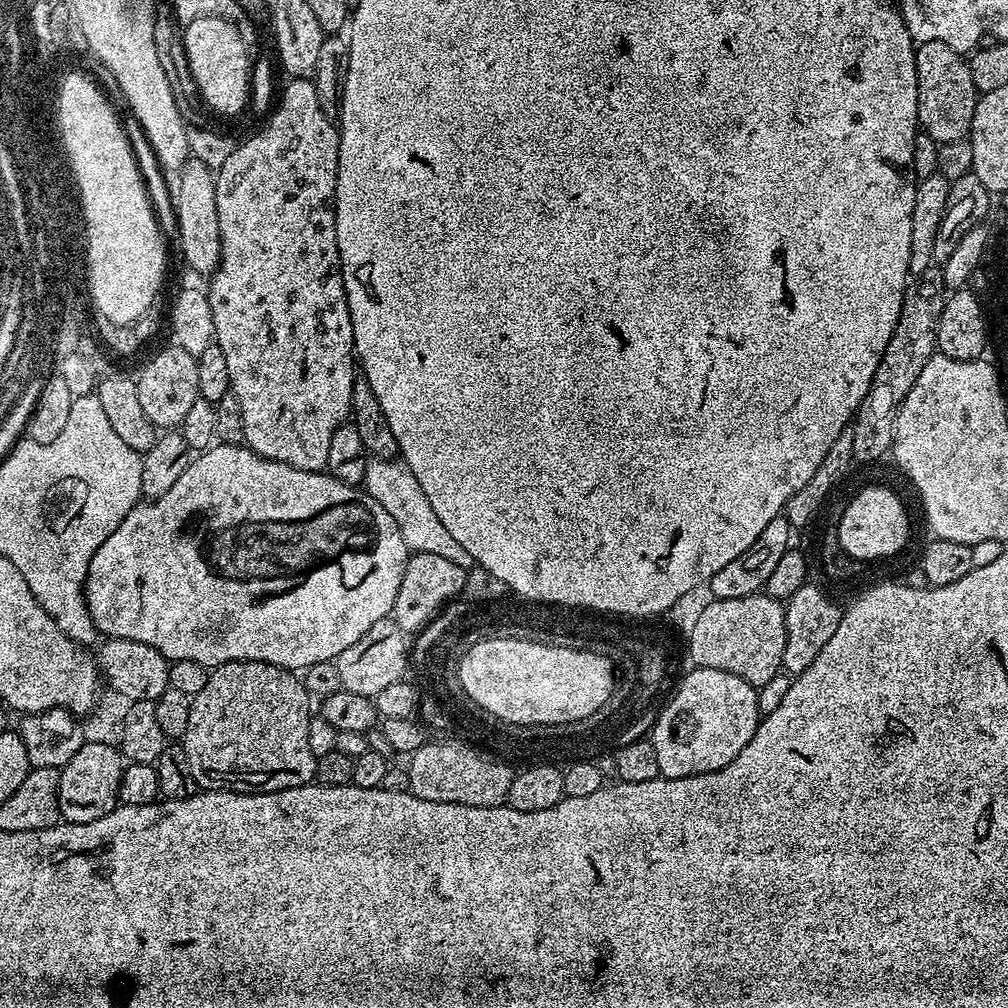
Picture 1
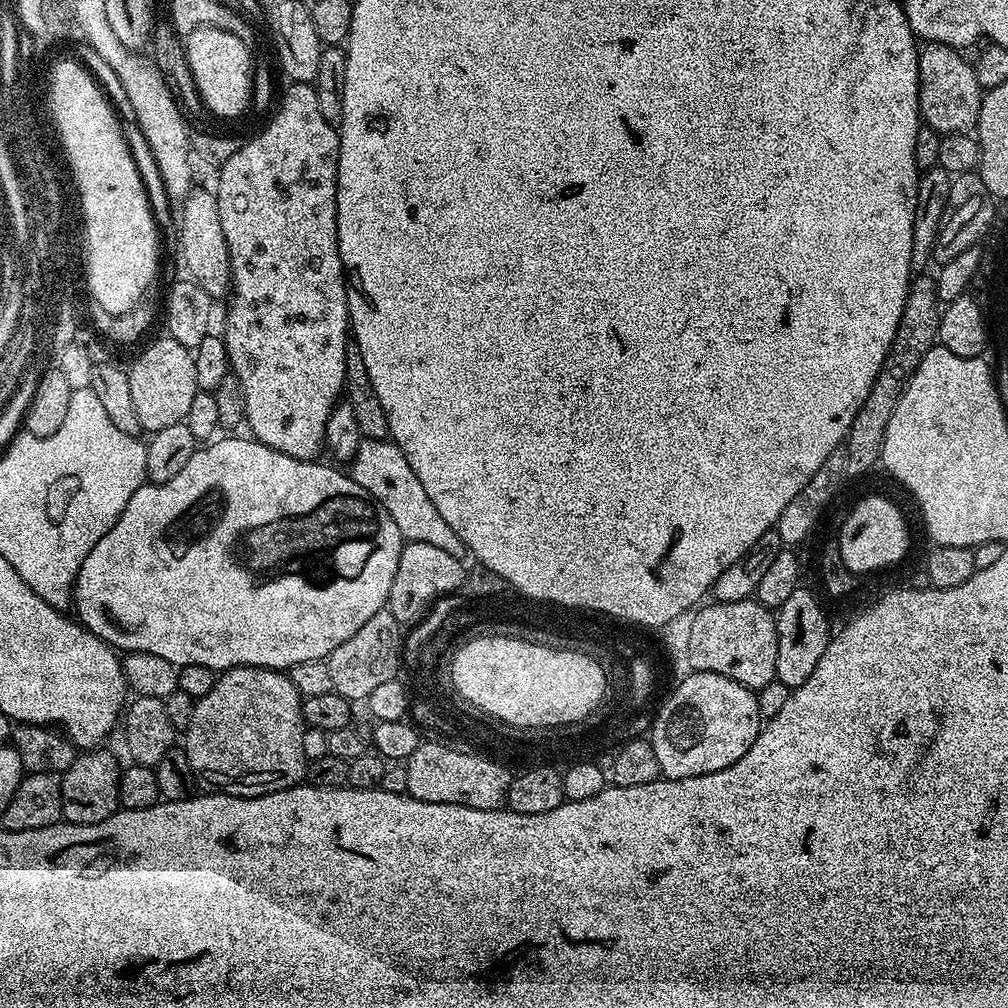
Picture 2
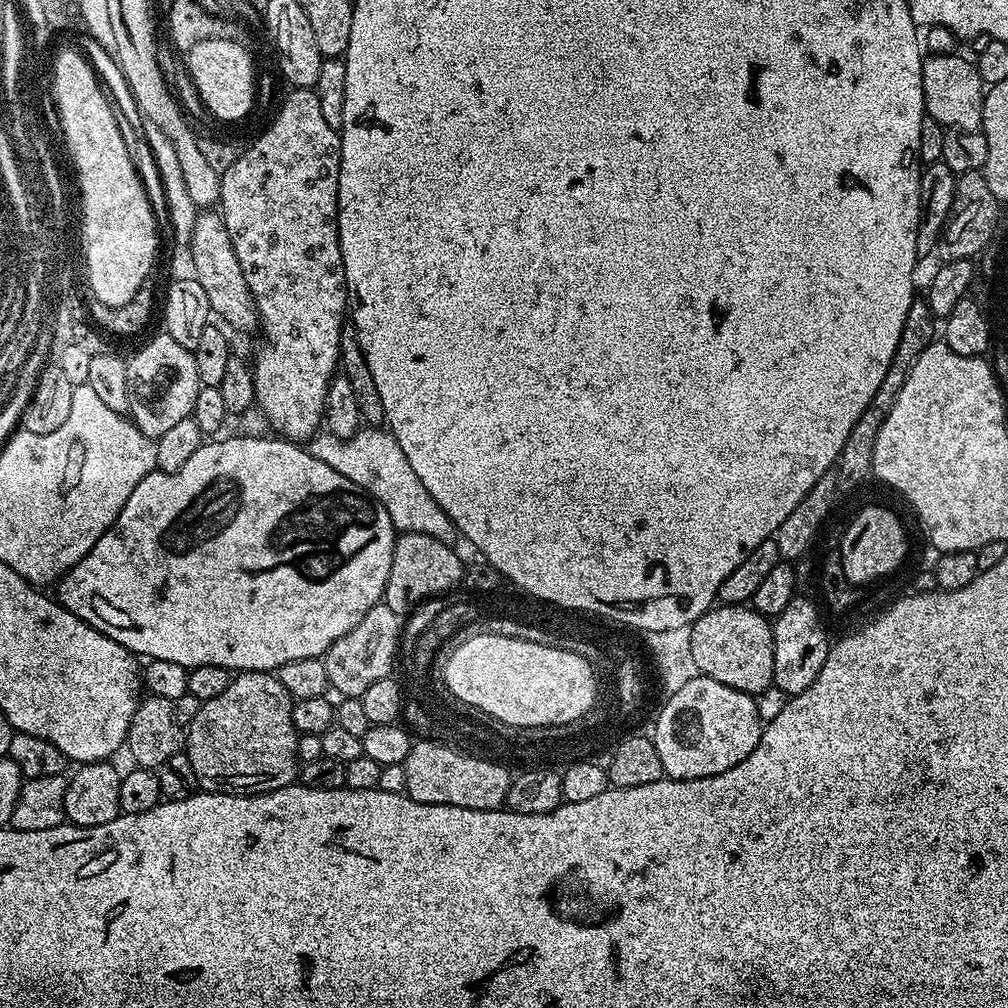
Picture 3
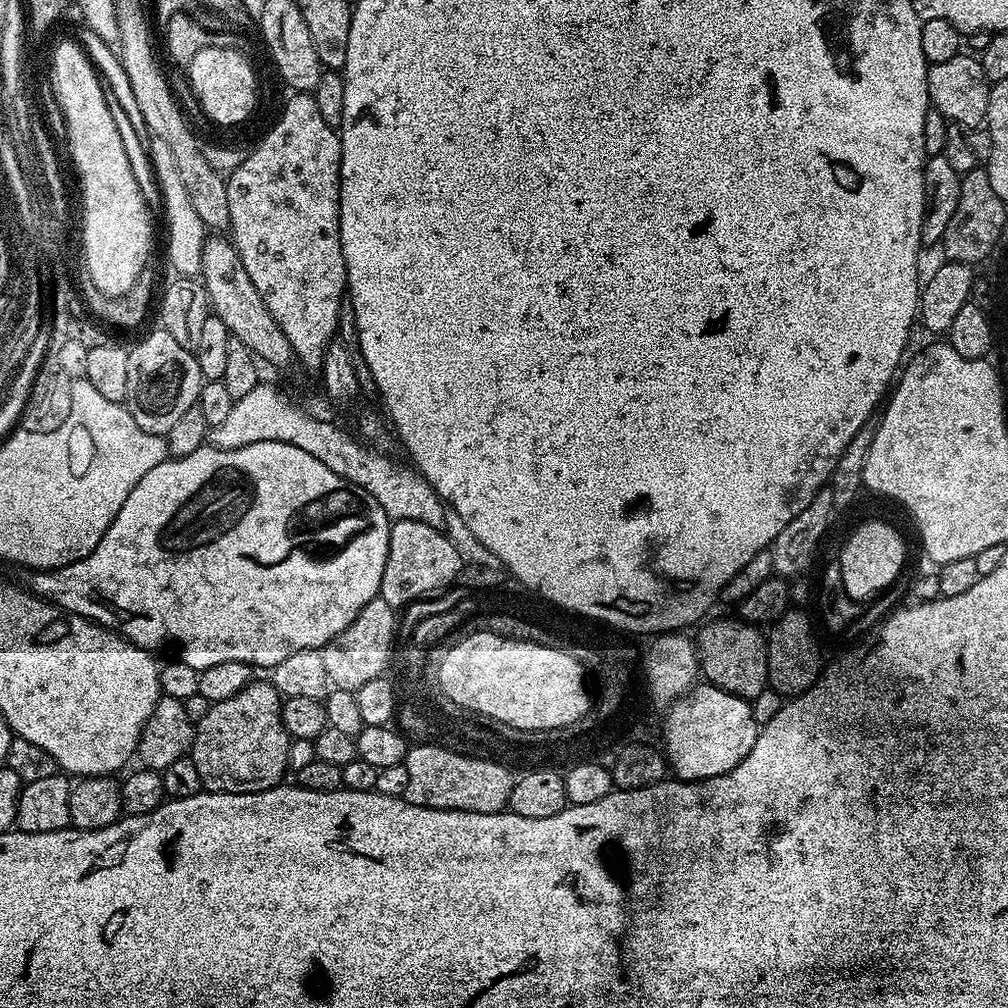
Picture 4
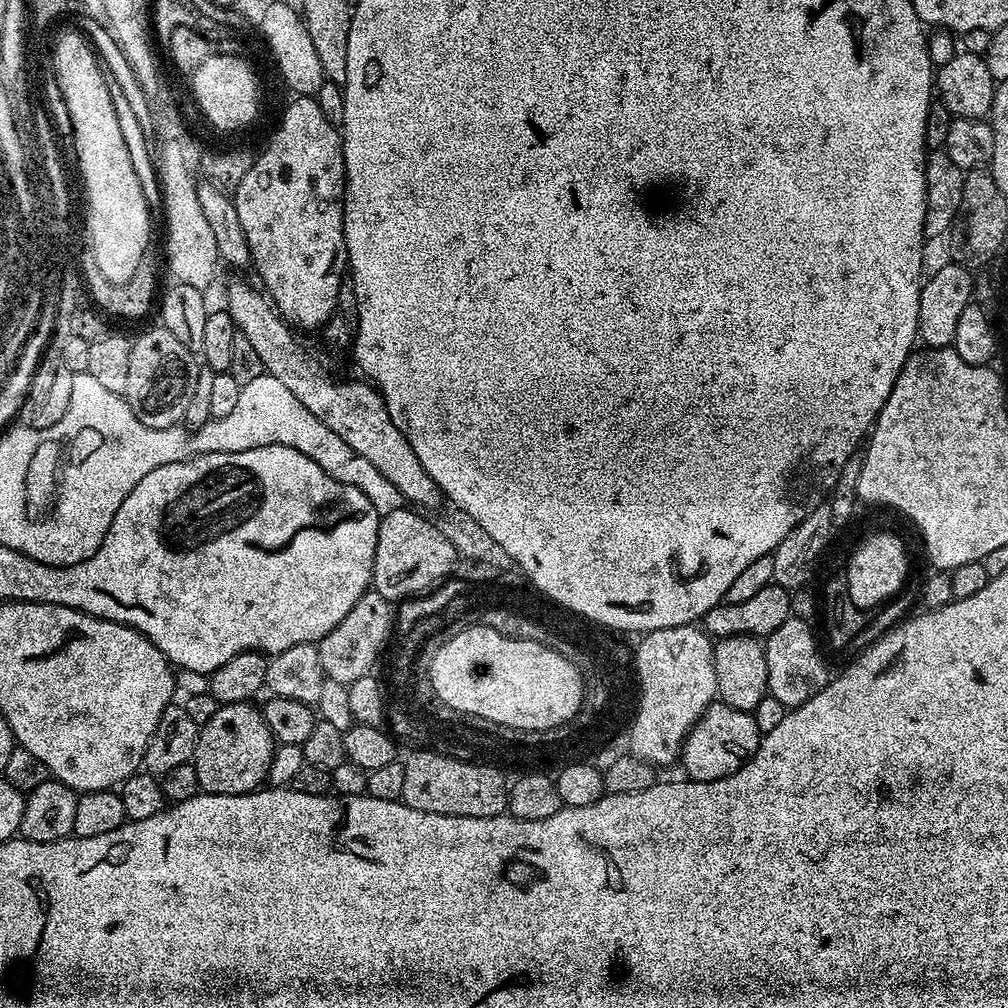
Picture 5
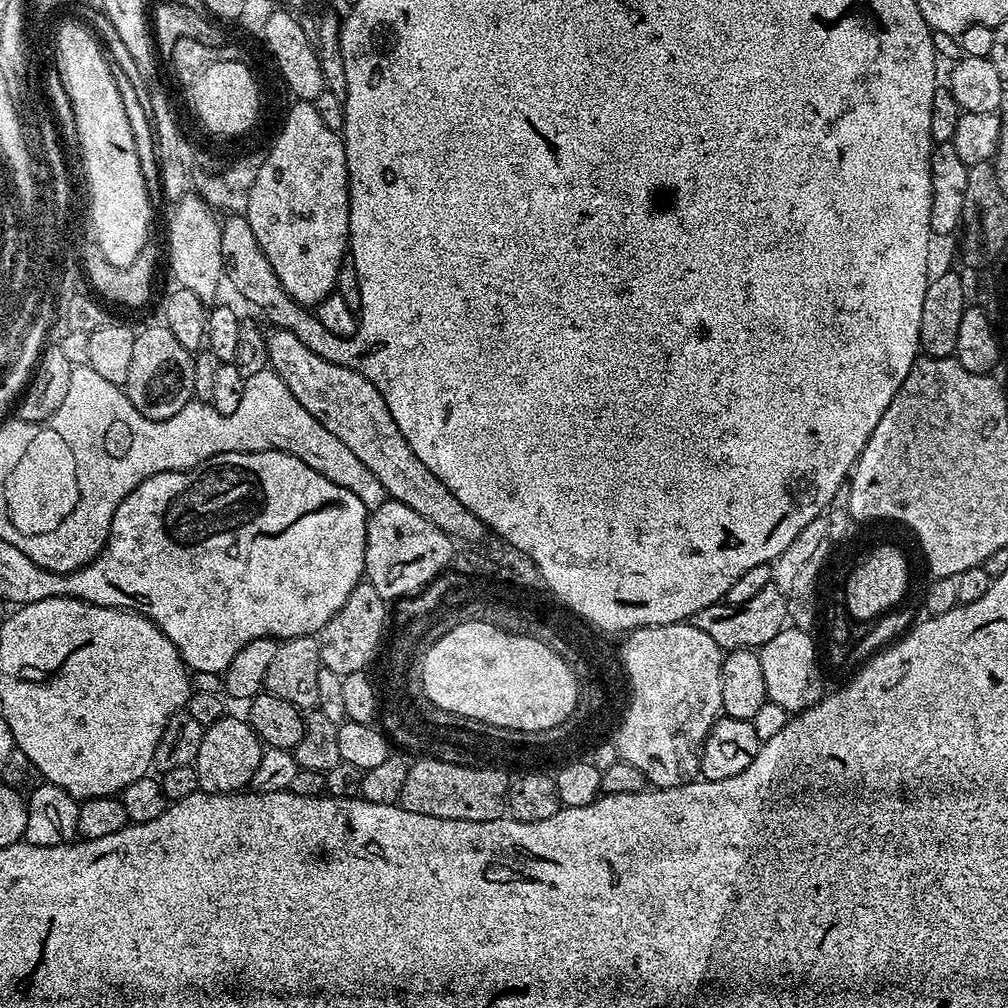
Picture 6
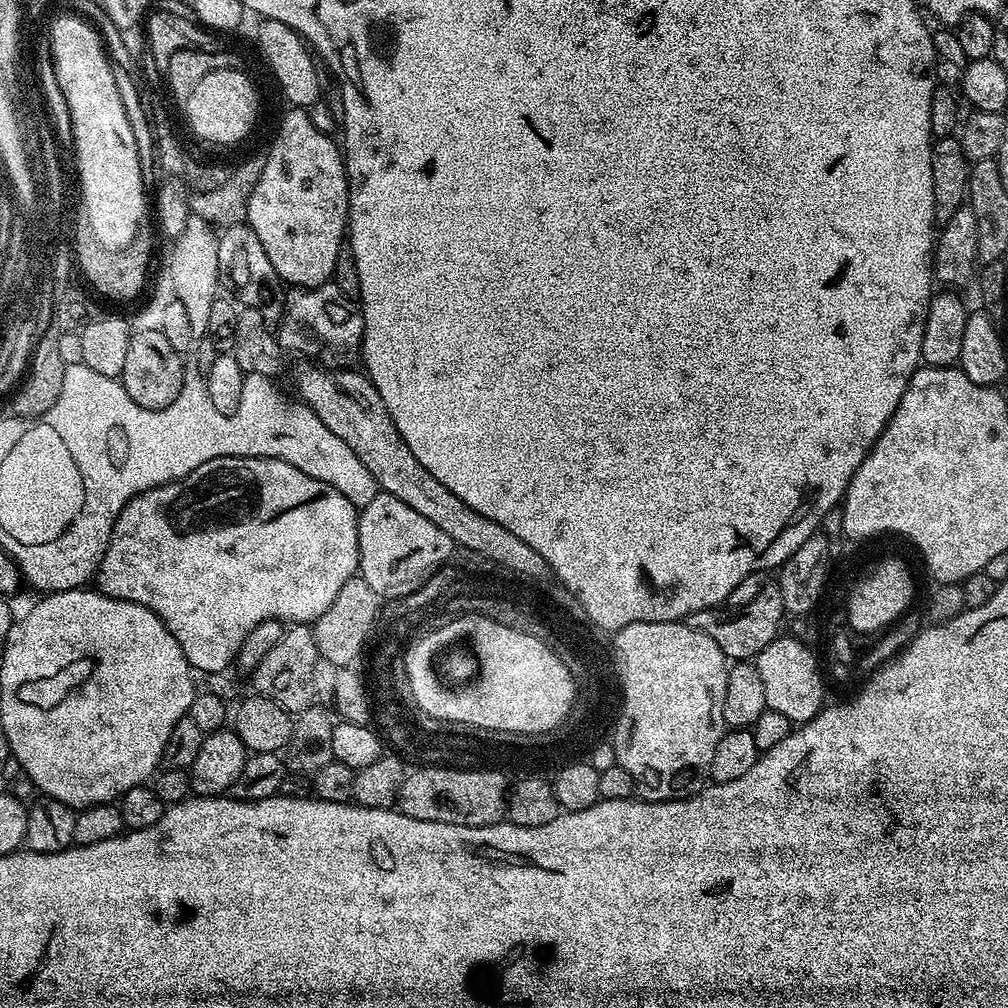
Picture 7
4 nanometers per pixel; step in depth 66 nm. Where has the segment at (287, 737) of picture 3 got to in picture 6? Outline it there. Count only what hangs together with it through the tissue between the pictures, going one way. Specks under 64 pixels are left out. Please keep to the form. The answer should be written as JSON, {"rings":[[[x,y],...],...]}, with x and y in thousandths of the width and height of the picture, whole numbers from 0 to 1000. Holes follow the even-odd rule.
{"rings":[[[223,708],[219,714],[203,722],[200,740],[192,755],[194,771],[198,777],[197,785],[211,788],[233,788],[245,783],[250,776],[253,761],[260,745],[258,733],[246,719],[245,713],[238,714],[230,708]]]}

